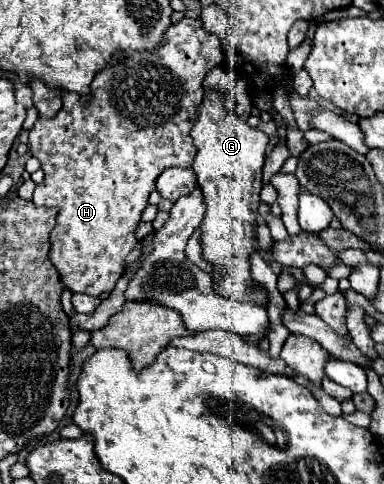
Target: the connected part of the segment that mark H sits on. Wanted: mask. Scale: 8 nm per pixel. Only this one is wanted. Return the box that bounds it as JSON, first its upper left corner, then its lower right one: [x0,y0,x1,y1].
[29,18,223,296]

